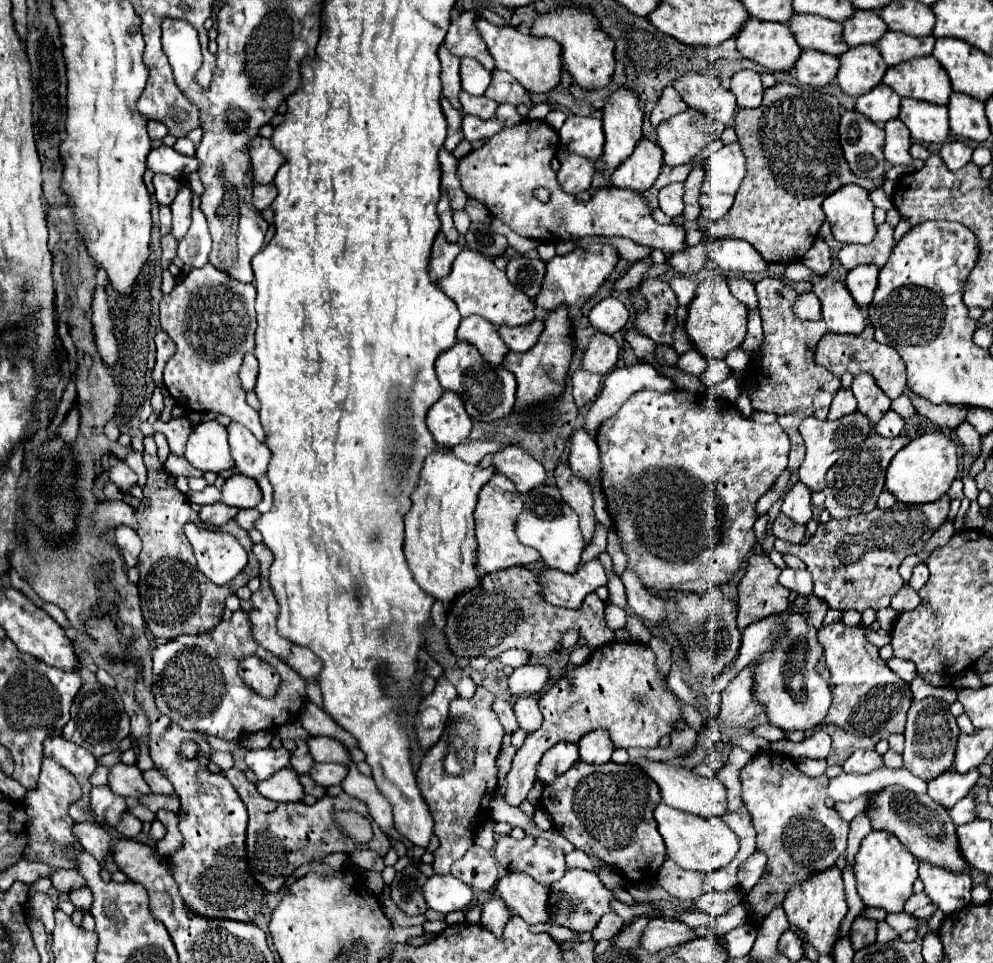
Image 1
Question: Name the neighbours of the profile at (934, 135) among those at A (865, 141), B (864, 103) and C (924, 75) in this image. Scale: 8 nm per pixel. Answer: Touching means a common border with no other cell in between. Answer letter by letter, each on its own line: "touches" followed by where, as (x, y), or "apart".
A: apart
B: touches (899, 108)
C: touches (924, 101)

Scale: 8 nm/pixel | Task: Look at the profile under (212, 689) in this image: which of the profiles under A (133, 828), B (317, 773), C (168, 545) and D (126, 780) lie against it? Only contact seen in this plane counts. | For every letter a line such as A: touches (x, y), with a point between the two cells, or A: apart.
A: apart
B: apart
C: touches (190, 634)
D: apart

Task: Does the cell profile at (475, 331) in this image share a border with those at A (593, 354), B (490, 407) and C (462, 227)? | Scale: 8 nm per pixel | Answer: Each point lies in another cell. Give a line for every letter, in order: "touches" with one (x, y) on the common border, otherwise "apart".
A: apart
B: touches (479, 352)
C: apart

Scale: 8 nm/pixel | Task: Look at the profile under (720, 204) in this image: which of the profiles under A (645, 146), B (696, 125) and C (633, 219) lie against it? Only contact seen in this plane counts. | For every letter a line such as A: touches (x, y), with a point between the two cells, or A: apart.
A: apart
B: apart
C: apart

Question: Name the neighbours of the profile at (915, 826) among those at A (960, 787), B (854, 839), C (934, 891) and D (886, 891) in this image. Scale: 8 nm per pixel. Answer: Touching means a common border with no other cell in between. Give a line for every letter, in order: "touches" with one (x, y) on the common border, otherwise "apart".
A: touches (936, 801)
B: touches (869, 819)
C: touches (943, 867)
D: touches (899, 841)

